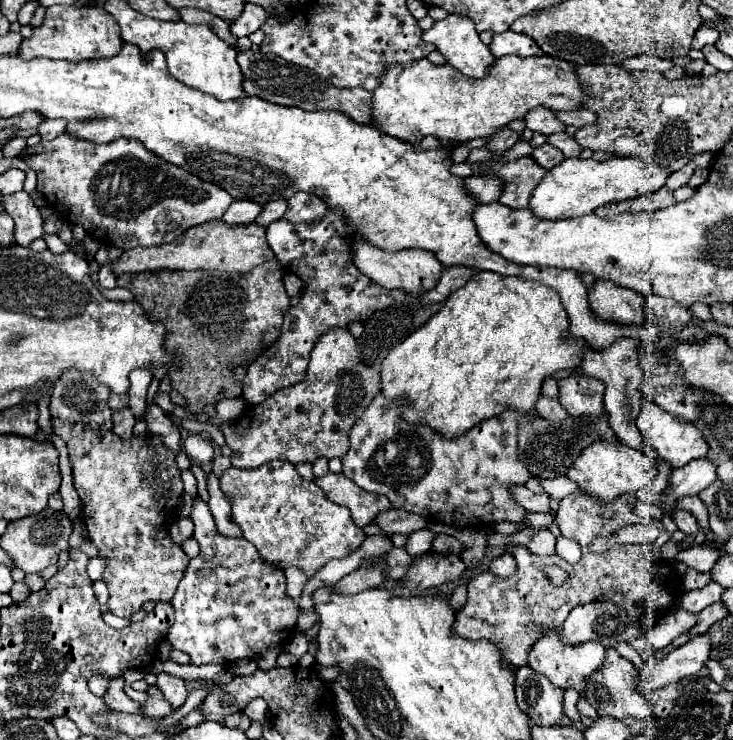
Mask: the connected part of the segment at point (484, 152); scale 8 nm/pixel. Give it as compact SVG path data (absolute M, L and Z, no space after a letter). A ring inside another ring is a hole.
M474 148L470 151L466 163L486 162L492 157L493 153L486 148Z

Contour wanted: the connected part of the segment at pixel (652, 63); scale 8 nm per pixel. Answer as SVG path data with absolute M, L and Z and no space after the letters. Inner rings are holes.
M634 56L630 60L624 60L622 66L626 70L658 70L658 72L666 72L666 70L674 68L674 62L654 58L654 56Z

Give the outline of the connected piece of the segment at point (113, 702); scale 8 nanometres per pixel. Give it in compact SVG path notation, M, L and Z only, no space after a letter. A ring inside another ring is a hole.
M122 676L110 680L104 701L112 711L128 714L140 712L141 704L130 699L122 689Z

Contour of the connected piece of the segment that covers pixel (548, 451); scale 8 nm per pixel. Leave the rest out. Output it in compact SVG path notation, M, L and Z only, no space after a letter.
M606 412L602 416L580 416L558 424L550 424L550 420L542 420L540 416L526 416L518 422L518 458L536 478L558 478L564 476L566 470L574 464L578 454L596 440L612 440L616 438L614 430L608 424Z

